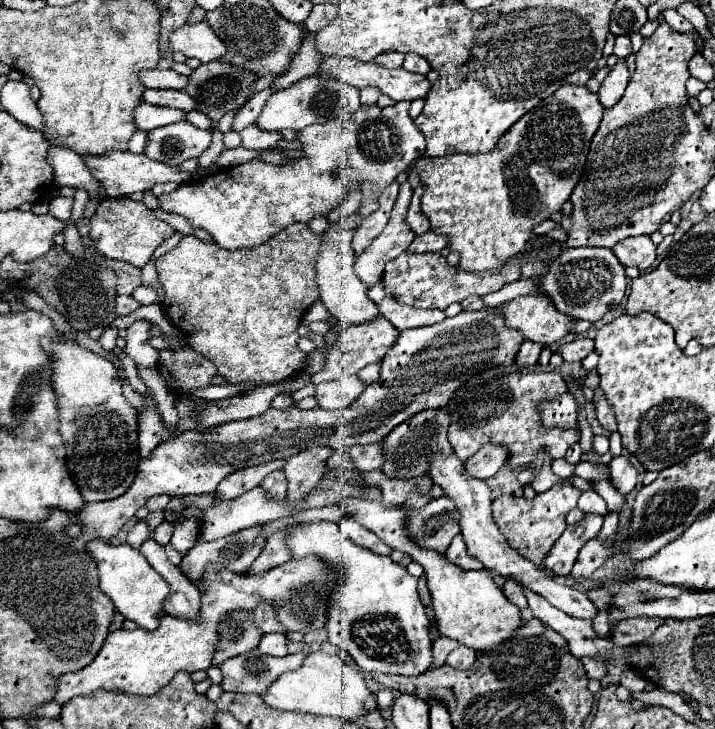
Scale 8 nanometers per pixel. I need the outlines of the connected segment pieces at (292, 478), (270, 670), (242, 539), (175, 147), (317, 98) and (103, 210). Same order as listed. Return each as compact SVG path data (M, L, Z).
M316 447L316 449L302 451L286 461L284 473L288 477L288 495L292 499L302 497L304 493L308 495L316 487L316 483L324 475L324 467L326 467L326 461L330 459L330 455L332 455L330 447L328 449Z
M252 649L244 655L226 659L220 669L224 673L222 687L224 691L238 693L256 693L260 695L272 679L282 675L284 671L292 671L300 667L304 653L294 653L286 657L268 657L260 653L260 649Z
M256 525L254 529L250 527L250 529L244 529L244 531L236 531L236 533L232 533L232 535L226 535L226 537L222 537L222 539L218 539L218 541L198 541L186 555L184 555L184 559L182 559L182 563L180 563L180 571L192 581L192 583L204 583L204 573L206 573L206 569L208 569L208 565L210 563L214 563L214 565L218 565L218 567L222 567L222 569L226 569L226 571L234 571L234 573L238 573L238 575L242 575L242 573L246 573L248 571L248 567L252 565L252 561L260 555L260 551L262 551L262 547L266 545L266 541L262 539L262 533L260 533L260 525Z
M188 121L156 127L148 131L144 153L170 167L178 167L188 159L198 159L212 145L212 131L198 129Z
M306 77L298 83L290 85L284 91L276 91L268 97L266 105L262 107L262 113L254 121L262 131L282 131L282 129L294 129L300 131L314 123L326 123L336 117L348 117L352 111L360 107L358 89L352 85L340 85L338 79L320 79L320 77Z
M128 197L104 199L98 205L90 227L92 227L90 237L100 253L104 253L110 259L128 261L134 267L144 267L150 261L150 257L154 255L154 249L164 239L174 235L174 229L166 221L158 219L150 209L146 209L146 205L142 201L132 201Z

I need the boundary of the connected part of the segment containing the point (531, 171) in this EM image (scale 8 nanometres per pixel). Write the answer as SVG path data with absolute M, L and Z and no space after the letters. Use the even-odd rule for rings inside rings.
M568 85L516 121L490 153L452 153L438 159L424 155L412 163L410 169L418 173L424 185L422 213L430 219L434 233L448 237L448 249L460 253L458 269L494 273L518 261L524 281L540 279L548 271L550 263L566 249L552 237L544 237L544 245L534 255L526 253L526 245L538 237L534 227L570 199L582 177L590 139L602 113L598 95L586 87ZM528 257L534 259L528 261Z

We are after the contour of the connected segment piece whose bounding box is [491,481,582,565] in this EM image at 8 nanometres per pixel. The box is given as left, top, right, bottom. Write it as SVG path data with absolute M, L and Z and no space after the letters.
M564 481L532 499L504 494L492 501L492 515L508 545L534 565L542 565L544 553L548 553L552 543L562 535L562 529L566 527L566 515L576 507L580 493L582 491L578 487L574 487L570 481Z

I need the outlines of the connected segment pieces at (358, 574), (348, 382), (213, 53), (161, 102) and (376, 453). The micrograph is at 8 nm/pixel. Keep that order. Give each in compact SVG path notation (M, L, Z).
M312 521L286 525L286 547L292 559L302 559L308 555L318 557L330 573L342 569L344 577L332 587L332 597L326 613L326 629L330 643L352 655L356 665L364 673L396 673L396 675L420 675L432 663L432 639L428 635L428 617L424 605L416 591L416 577L412 577L406 567L394 563L388 555L378 555L364 547L352 543L344 531L332 521Z
M356 375L338 379L338 381L324 381L324 383L316 385L318 407L344 409L360 395L360 391L364 391L364 387L366 387L366 383L360 381Z
M206 21L186 23L170 35L172 51L182 51L186 57L196 57L202 63L216 61L224 55L224 43L216 37Z
M146 89L144 101L150 105L172 107L172 109L182 109L182 111L196 109L194 99L190 95L186 95L184 91L176 91L176 89Z
M380 443L374 445L354 445L354 447L344 447L342 453L350 453L356 471L374 471L384 463L384 455L382 455L382 447Z

